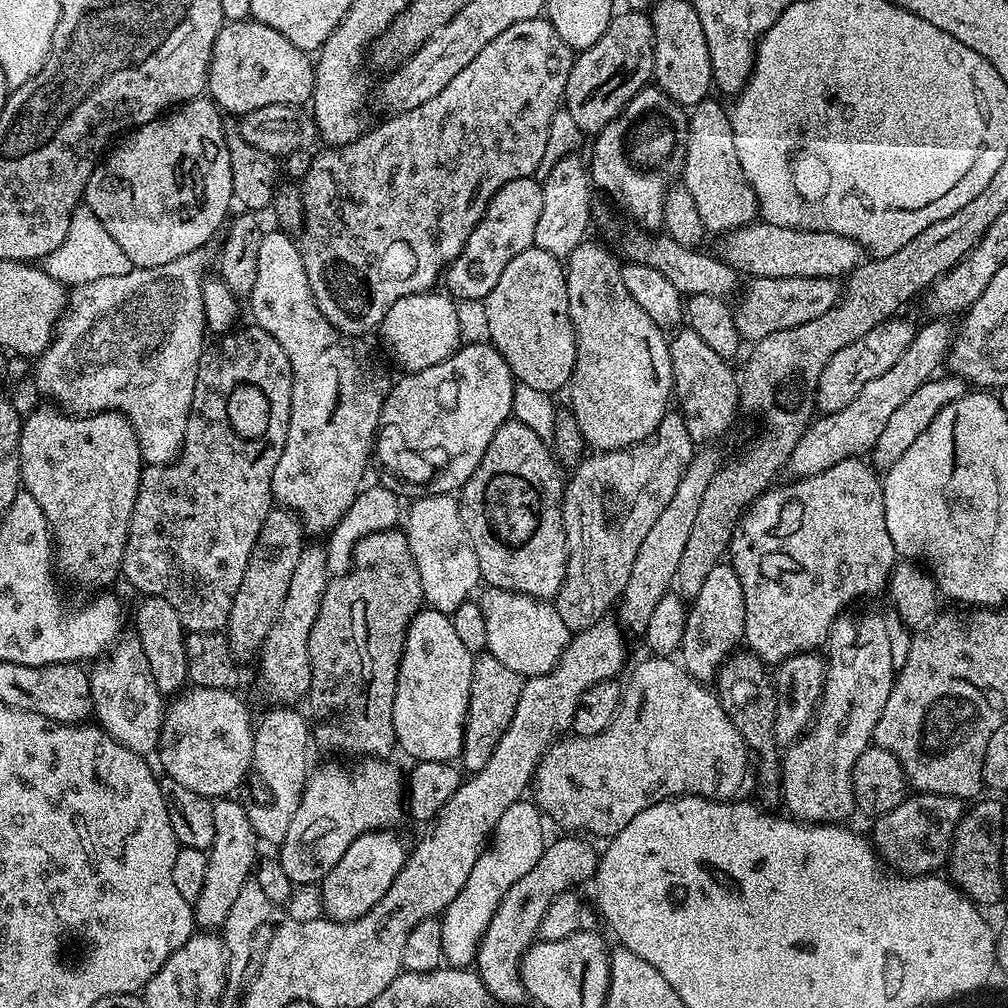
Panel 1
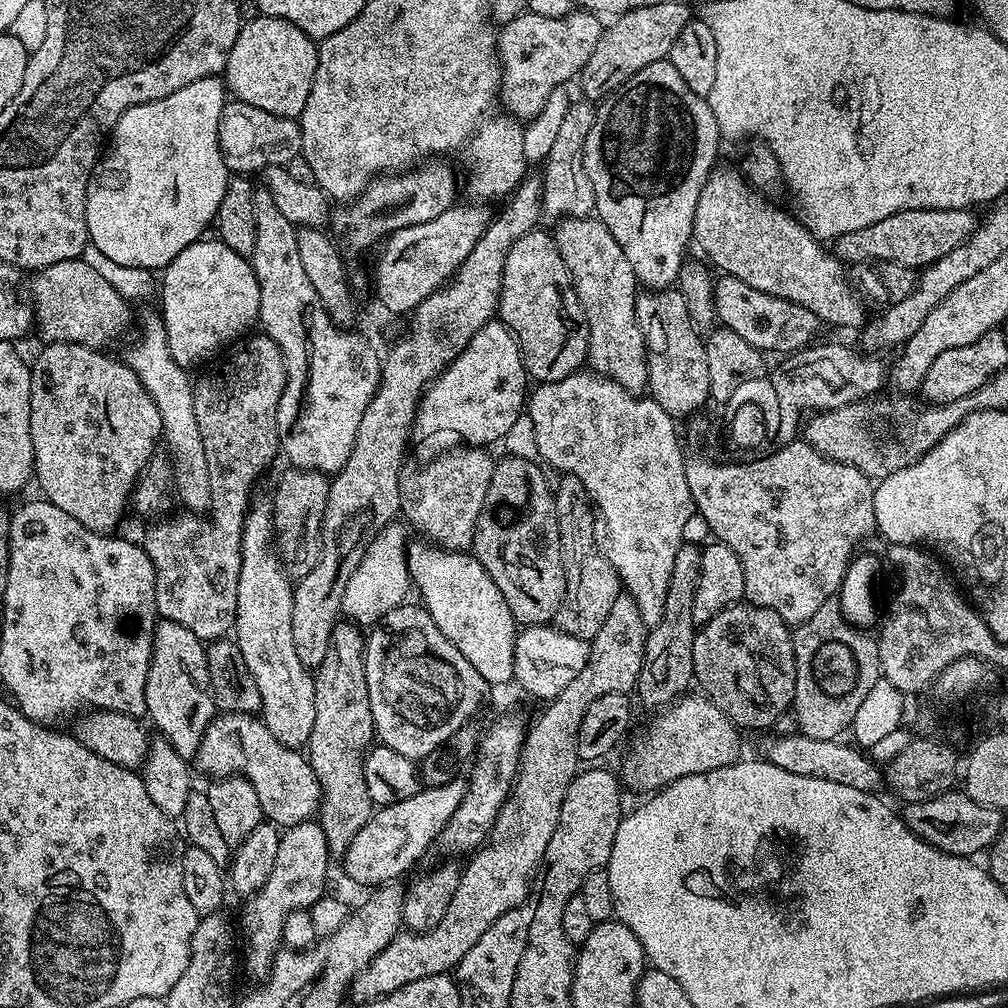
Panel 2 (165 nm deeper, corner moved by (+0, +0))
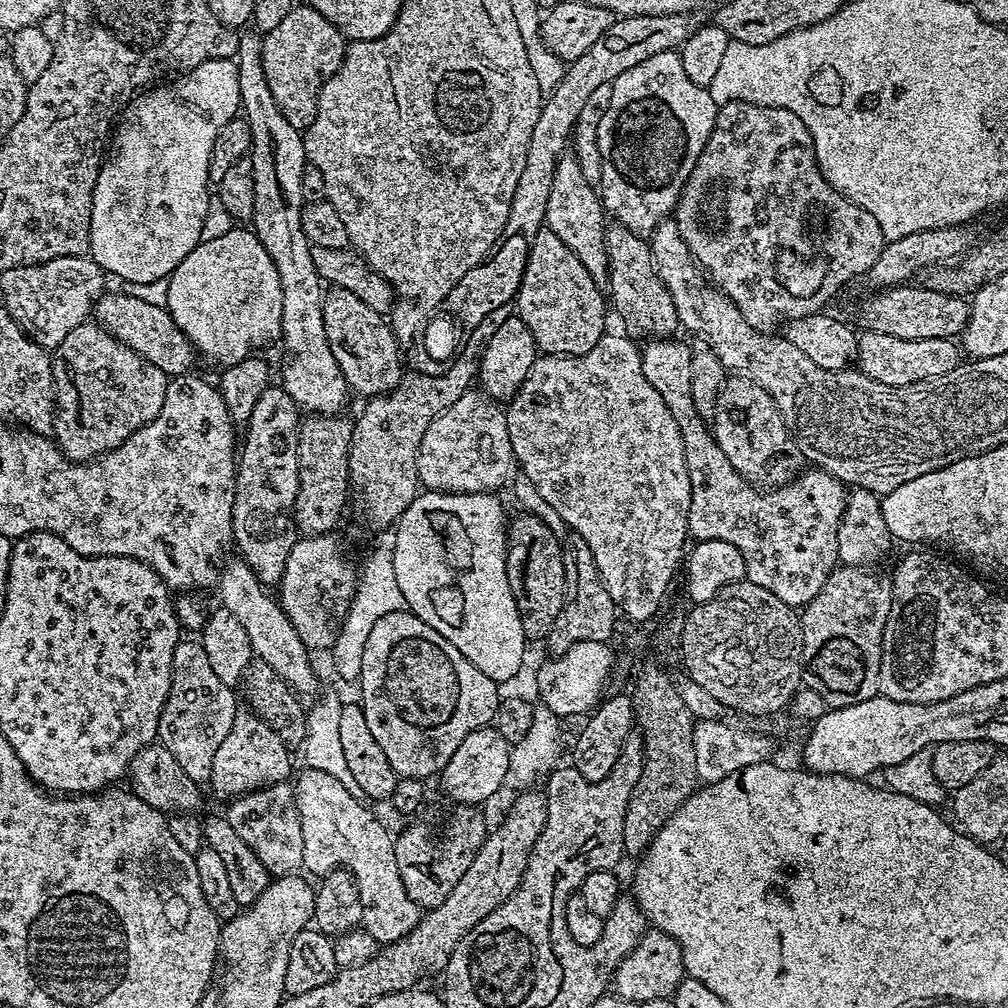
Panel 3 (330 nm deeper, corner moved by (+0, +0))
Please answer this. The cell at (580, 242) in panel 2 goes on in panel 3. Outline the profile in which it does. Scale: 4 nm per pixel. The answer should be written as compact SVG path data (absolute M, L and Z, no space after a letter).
M565 154L558 162L554 170L554 186L550 186L550 199L546 202L545 225L574 254L578 254L578 262L590 270L590 278L601 286L607 285L608 282L608 251L604 234L606 231L606 213L603 204L600 203L600 193L582 174L582 166L578 166L575 155Z

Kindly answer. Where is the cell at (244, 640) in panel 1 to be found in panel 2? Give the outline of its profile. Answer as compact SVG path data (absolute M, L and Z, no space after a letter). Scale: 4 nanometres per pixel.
M285 467L276 484L276 496L271 497L272 521L276 527L276 547L284 571L293 581L306 578L320 557L320 527L324 523L324 511L328 501L329 477L322 472L305 468Z

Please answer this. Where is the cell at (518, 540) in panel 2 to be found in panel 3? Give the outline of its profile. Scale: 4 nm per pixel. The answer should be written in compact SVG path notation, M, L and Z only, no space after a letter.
M519 514L512 516L508 525L508 577L510 578L510 590L516 599L516 605L522 618L522 630L529 641L543 641L554 626L558 614L562 614L564 595L566 594L566 570L562 562L561 537L556 536L546 522L539 520L537 516Z

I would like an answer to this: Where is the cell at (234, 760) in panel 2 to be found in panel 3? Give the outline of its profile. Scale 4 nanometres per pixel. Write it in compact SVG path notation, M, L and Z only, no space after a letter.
M310 767L303 771L294 780L296 805L302 822L303 871L323 878L335 868L347 868L356 879L358 894L362 898L362 926L365 930L374 934L380 946L402 939L418 926L422 910L414 898L406 894L406 886L402 886L393 833L388 833L387 826L367 808L369 805L359 795L346 790L333 775Z

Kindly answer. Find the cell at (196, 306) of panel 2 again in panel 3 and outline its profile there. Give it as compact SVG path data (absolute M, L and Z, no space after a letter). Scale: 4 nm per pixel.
M233 226L230 234L222 234L222 238L210 238L209 240L201 240L200 244L194 250L190 250L190 254L186 254L186 258L182 258L182 262L178 262L178 266L174 269L168 282L168 313L174 318L174 322L178 322L178 330L182 330L182 334L186 334L186 338L190 338L190 342L196 347L197 353L201 357L204 356L208 360L217 360L221 369L234 366L238 362L242 362L250 355L259 353L259 348L264 348L267 344L277 343L280 340L280 331L282 330L282 278L278 278L278 270L274 267L274 262L270 258L270 254L266 254L266 246L262 246L262 242L258 242L255 232L244 226Z

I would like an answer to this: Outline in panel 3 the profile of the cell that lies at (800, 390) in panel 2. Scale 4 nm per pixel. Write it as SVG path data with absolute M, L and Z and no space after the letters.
M861 331L858 336L858 368L867 376L875 376L886 386L906 386L946 374L962 363L962 349L955 339L893 338L890 334Z

